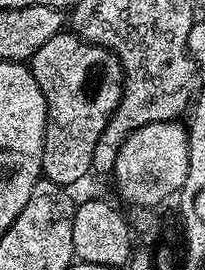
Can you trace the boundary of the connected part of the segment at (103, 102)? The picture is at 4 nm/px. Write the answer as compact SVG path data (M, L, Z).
M61 32L53 36L53 40L37 48L35 55L29 59L29 69L33 80L37 80L37 88L41 88L47 105L42 177L58 186L71 188L74 182L79 182L86 174L92 173L93 148L97 148L97 140L101 140L101 132L105 130L105 124L109 124L123 95L123 69L119 57L104 46L78 38L73 32Z

